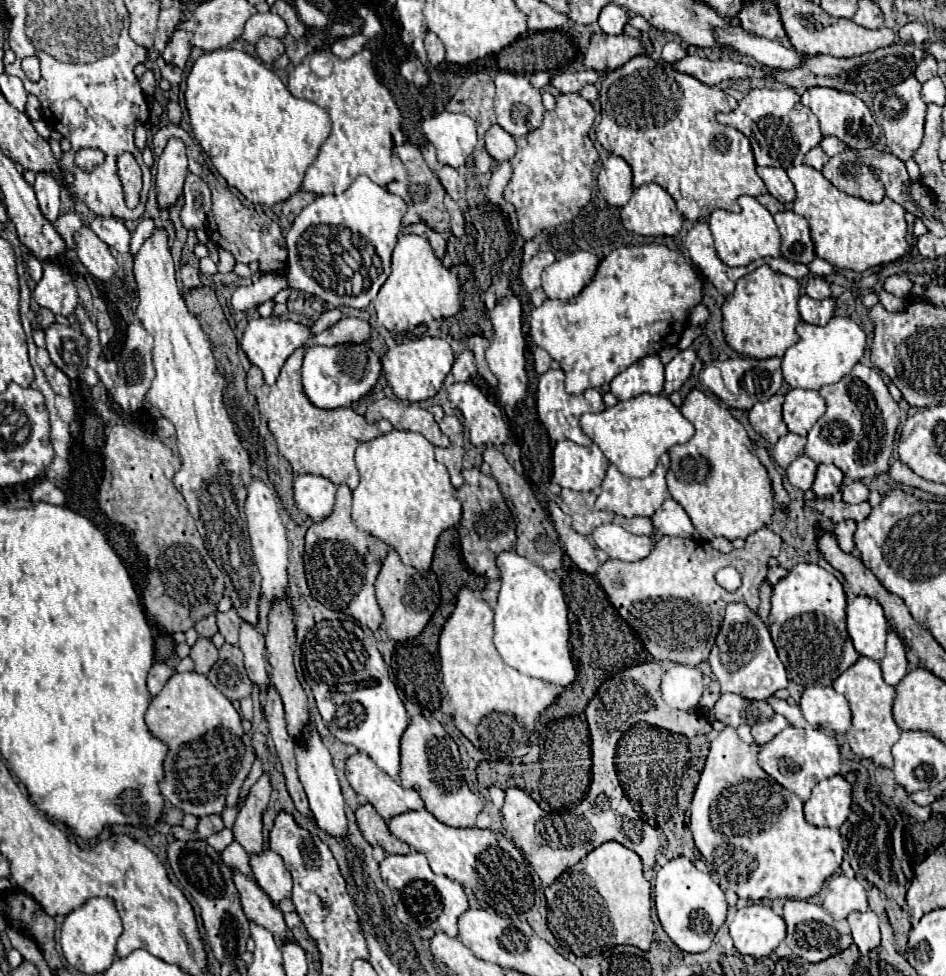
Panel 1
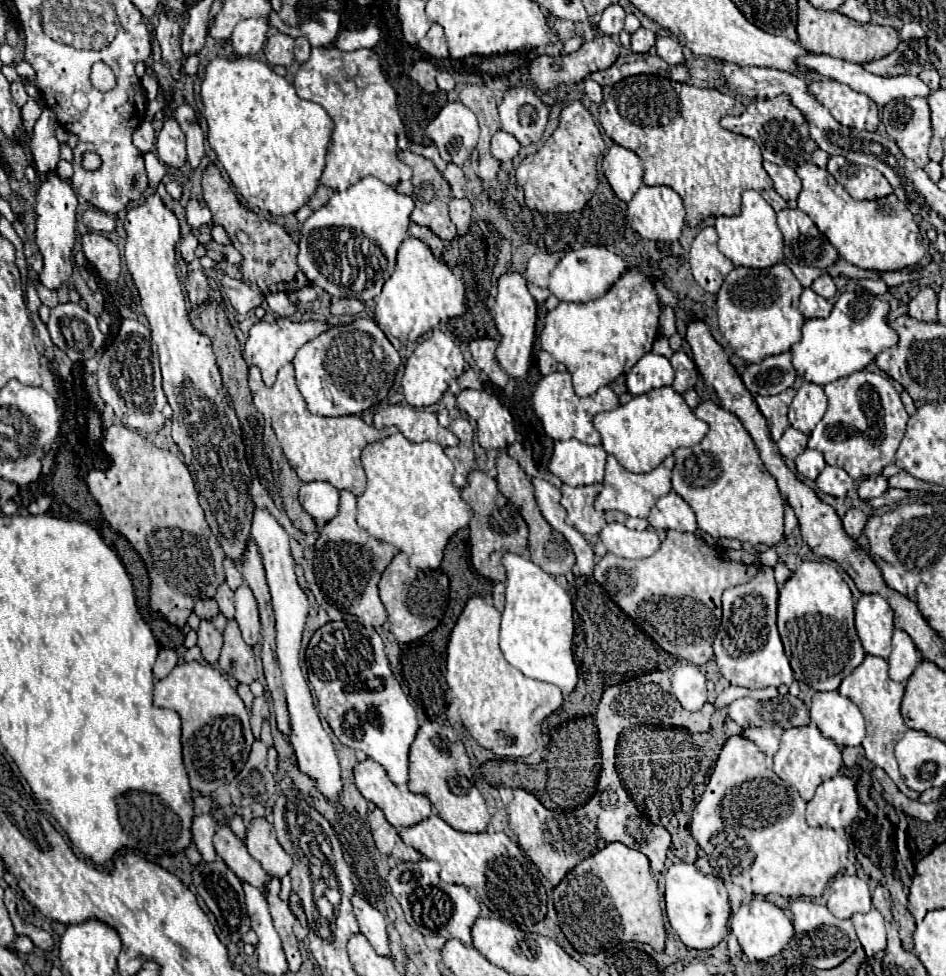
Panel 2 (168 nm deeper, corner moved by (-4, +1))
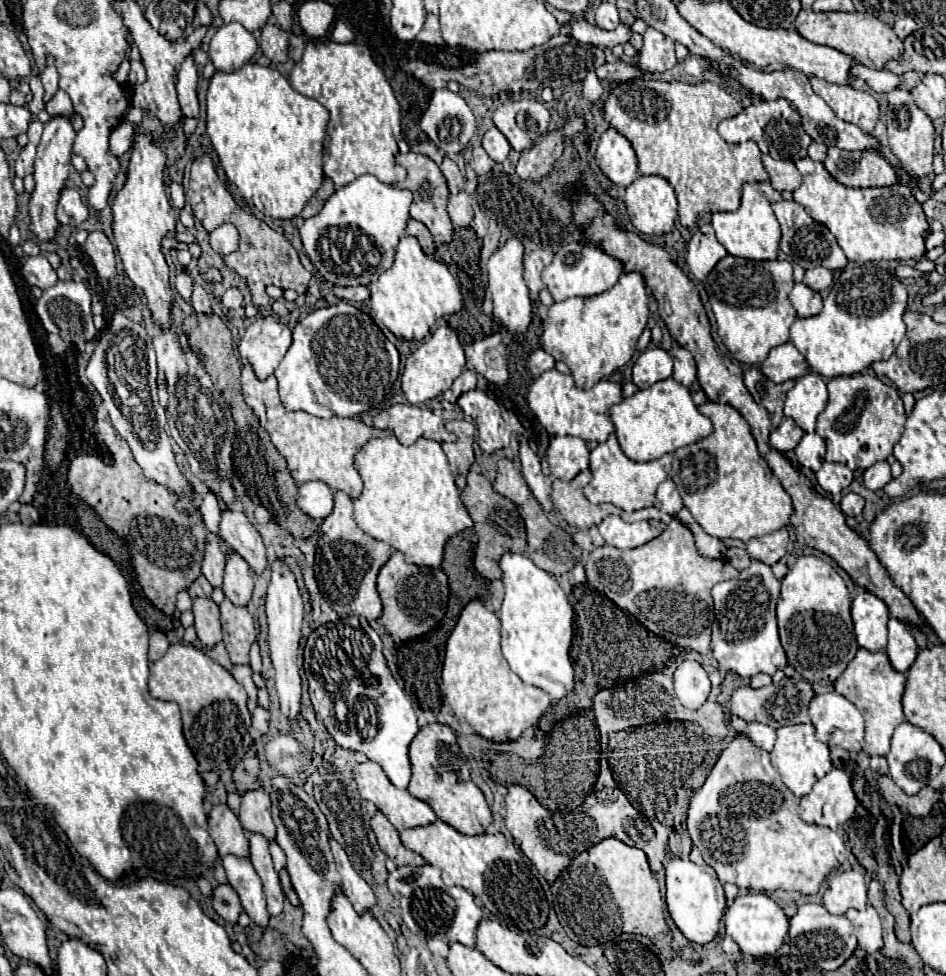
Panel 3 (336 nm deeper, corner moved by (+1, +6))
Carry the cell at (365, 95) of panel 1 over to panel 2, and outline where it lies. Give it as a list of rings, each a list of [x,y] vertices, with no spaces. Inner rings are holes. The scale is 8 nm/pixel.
[[[313,47],[309,61],[301,65],[293,85],[301,99],[319,103],[335,123],[331,143],[327,149],[327,165],[321,175],[323,185],[331,187],[333,191],[345,191],[369,175],[381,179],[391,187],[395,187],[399,181],[411,179],[411,169],[403,165],[398,158],[396,126],[402,128],[400,126],[403,126],[403,122],[397,107],[397,95],[395,89],[385,79],[375,51],[357,49],[351,53],[345,53],[345,51],[339,51],[337,47]]]

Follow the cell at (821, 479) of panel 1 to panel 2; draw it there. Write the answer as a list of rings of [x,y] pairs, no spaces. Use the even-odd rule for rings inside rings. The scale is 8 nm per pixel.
[[[827,465],[823,473],[817,477],[817,487],[831,497],[845,497],[847,491],[853,489],[853,485],[855,481],[841,467]]]

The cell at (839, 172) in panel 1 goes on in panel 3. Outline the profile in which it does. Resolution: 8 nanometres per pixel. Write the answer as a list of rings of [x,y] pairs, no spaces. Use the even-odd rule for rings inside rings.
[[[828,148],[824,166],[840,184],[848,188],[880,188],[896,182],[890,162],[884,156],[874,154],[874,150],[846,152]]]

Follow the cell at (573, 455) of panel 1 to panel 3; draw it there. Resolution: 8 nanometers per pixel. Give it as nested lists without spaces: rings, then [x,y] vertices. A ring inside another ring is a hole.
[[[556,436],[550,440],[546,452],[550,472],[558,480],[572,480],[580,472],[588,470],[590,450],[582,438]]]

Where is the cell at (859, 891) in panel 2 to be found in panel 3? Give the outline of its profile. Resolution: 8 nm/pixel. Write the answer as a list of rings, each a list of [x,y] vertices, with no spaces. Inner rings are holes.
[[[854,870],[836,872],[832,878],[828,878],[822,904],[830,914],[846,914],[850,908],[864,910],[868,904],[864,876]]]

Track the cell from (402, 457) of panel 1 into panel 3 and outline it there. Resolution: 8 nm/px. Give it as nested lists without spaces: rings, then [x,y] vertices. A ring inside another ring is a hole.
[[[396,436],[374,438],[366,442],[354,458],[356,470],[364,480],[362,494],[354,500],[354,520],[372,538],[388,542],[392,548],[400,550],[410,564],[438,568],[444,554],[444,544],[452,534],[472,528],[472,518],[460,500],[460,490],[454,484],[446,454],[442,446],[428,438],[418,438],[412,446],[404,446]]]

